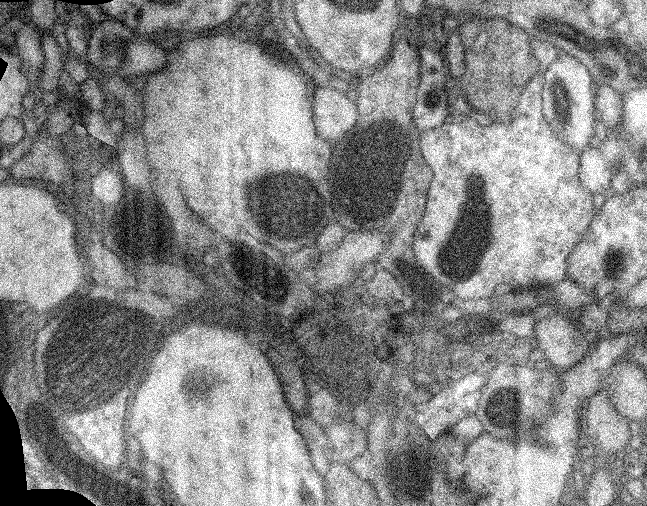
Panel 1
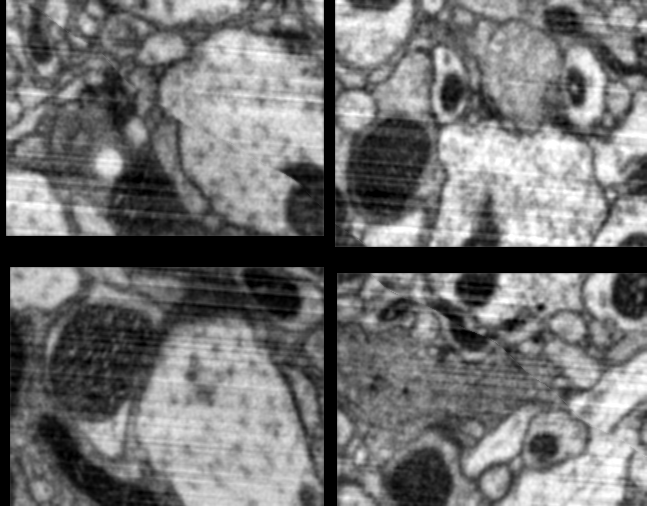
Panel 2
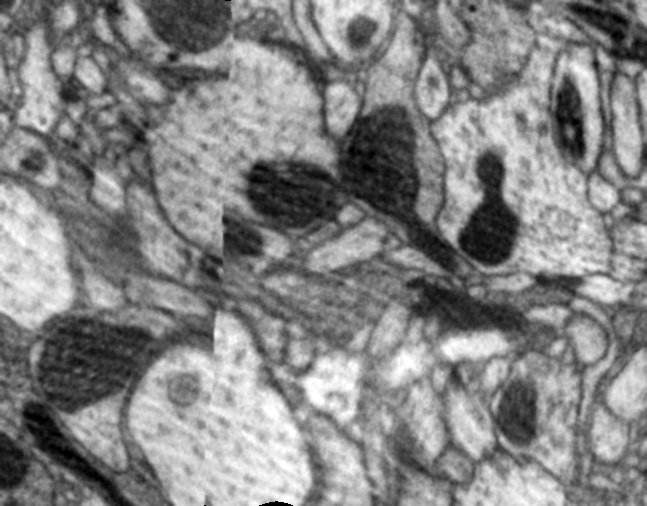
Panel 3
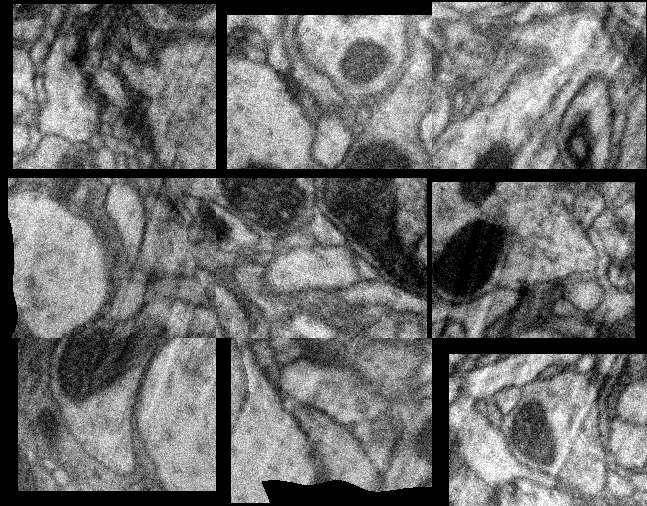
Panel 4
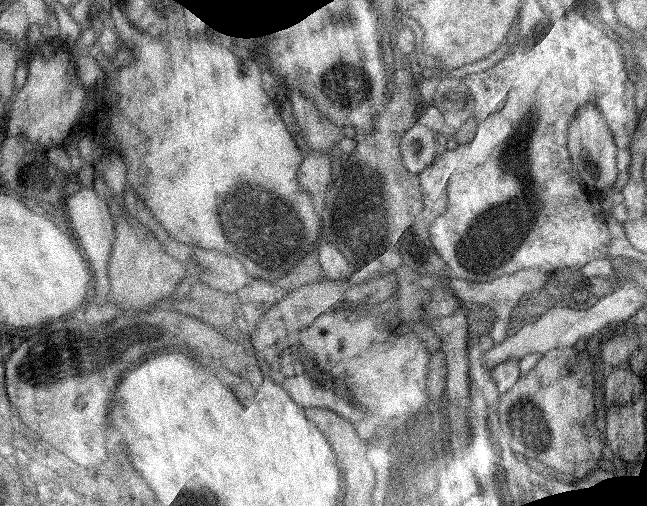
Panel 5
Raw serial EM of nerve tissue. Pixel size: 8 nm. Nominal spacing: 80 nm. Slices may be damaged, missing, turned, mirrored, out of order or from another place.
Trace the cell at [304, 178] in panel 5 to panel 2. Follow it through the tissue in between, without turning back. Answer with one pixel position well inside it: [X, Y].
[355, 109]

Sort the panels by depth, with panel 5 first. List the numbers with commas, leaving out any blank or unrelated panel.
5, 4, 3, 1, 2

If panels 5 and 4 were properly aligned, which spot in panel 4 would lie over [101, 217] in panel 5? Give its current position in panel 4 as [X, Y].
[134, 212]

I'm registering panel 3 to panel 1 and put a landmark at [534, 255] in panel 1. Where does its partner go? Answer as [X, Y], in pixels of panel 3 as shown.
[553, 253]

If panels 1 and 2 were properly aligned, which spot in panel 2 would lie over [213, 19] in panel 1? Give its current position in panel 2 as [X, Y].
[223, 7]

